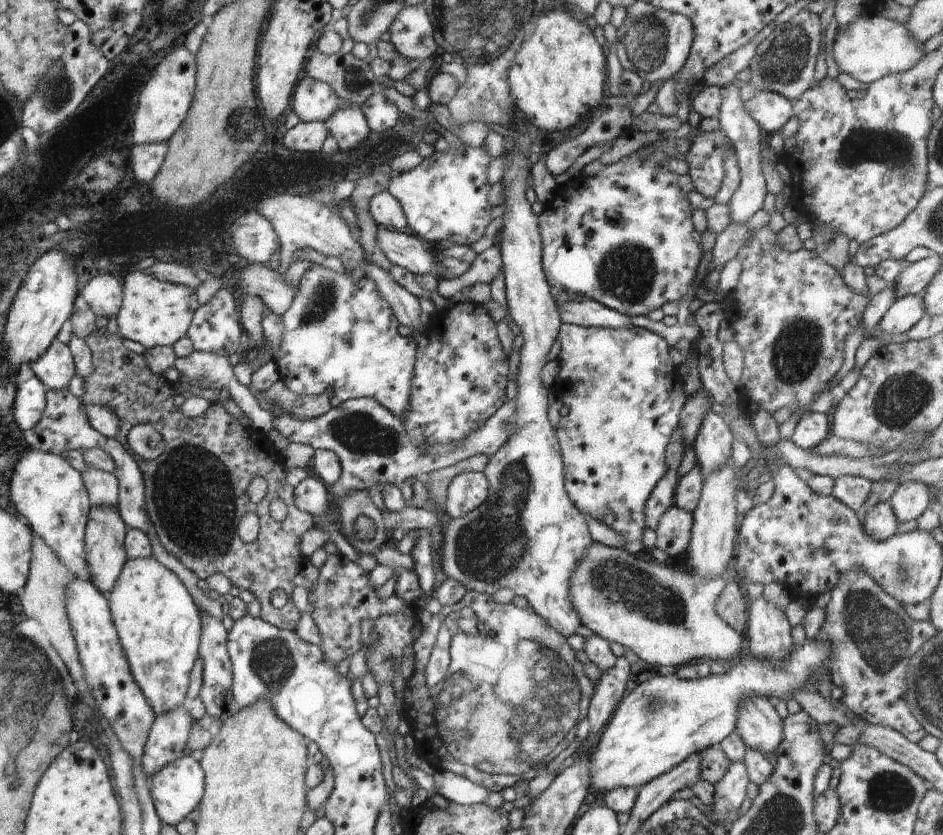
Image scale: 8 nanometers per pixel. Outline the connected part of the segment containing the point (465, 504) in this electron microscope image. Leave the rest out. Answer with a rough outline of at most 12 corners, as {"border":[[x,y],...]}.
{"border":[[481,472],[456,475],[443,497],[450,518],[478,508],[489,493]]}

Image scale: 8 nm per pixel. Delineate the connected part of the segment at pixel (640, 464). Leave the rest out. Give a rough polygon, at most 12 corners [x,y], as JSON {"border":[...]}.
{"border":[[562,323],[576,508],[644,545],[686,402],[664,338]]}

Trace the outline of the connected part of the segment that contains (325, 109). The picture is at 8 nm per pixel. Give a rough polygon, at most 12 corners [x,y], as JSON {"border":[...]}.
{"border":[[305,77],[290,110],[326,122],[342,108],[330,85]]}

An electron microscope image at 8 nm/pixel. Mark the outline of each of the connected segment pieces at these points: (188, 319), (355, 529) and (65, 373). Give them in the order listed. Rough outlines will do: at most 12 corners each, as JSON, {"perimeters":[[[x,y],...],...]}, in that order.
{"perimeters":[[[140,270],[122,281],[121,338],[173,346],[198,310],[194,289]],[[367,489],[338,504],[340,528],[359,554],[388,540]],[[58,340],[30,363],[47,389],[65,391],[75,374],[68,348]]]}

